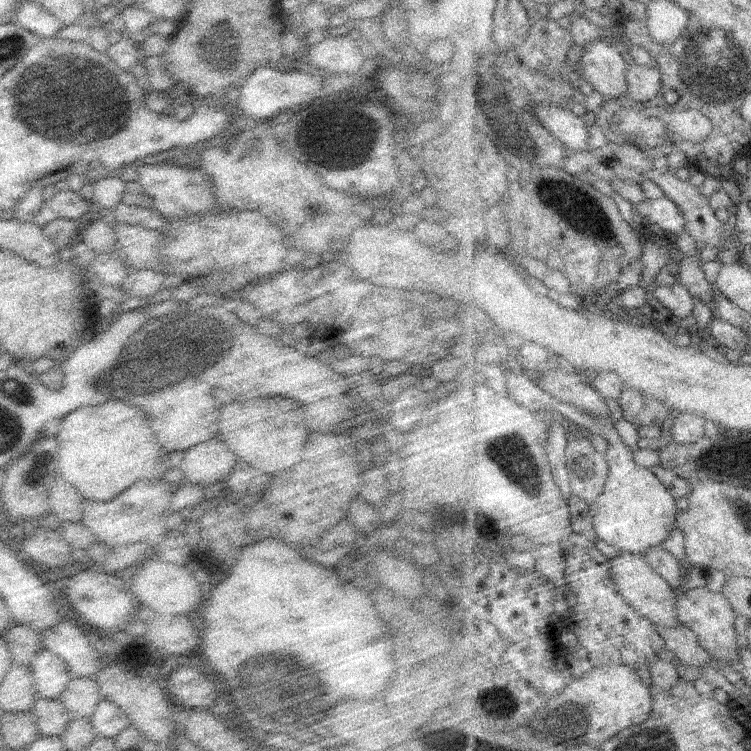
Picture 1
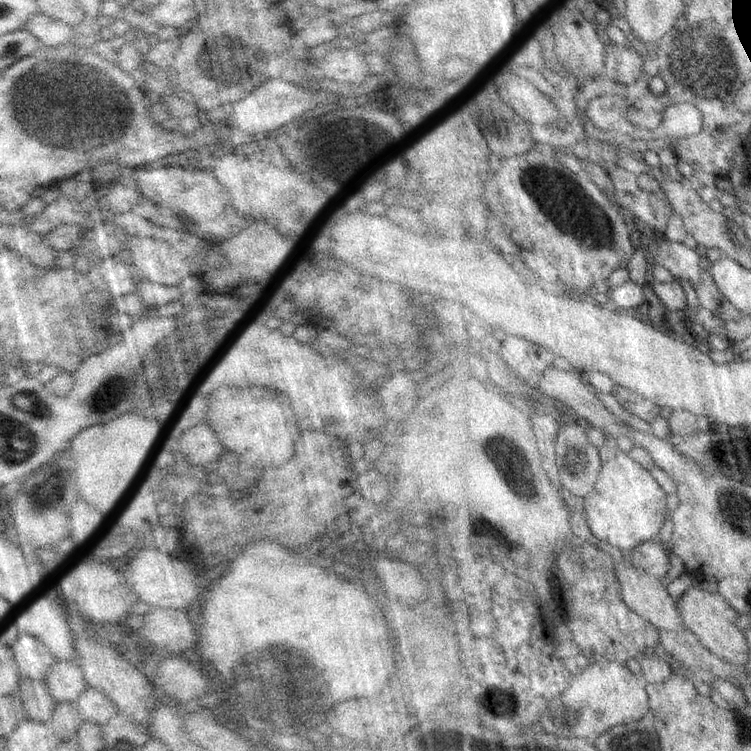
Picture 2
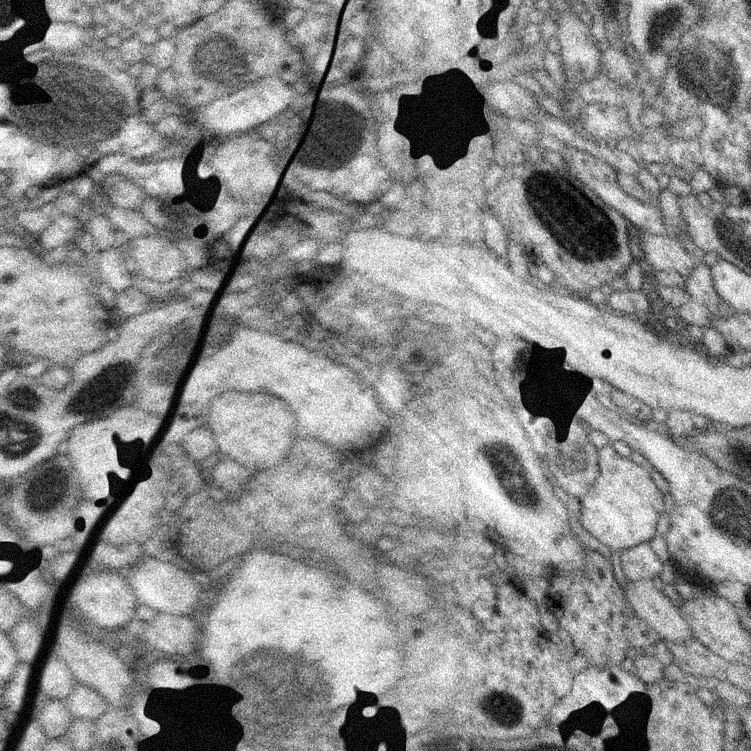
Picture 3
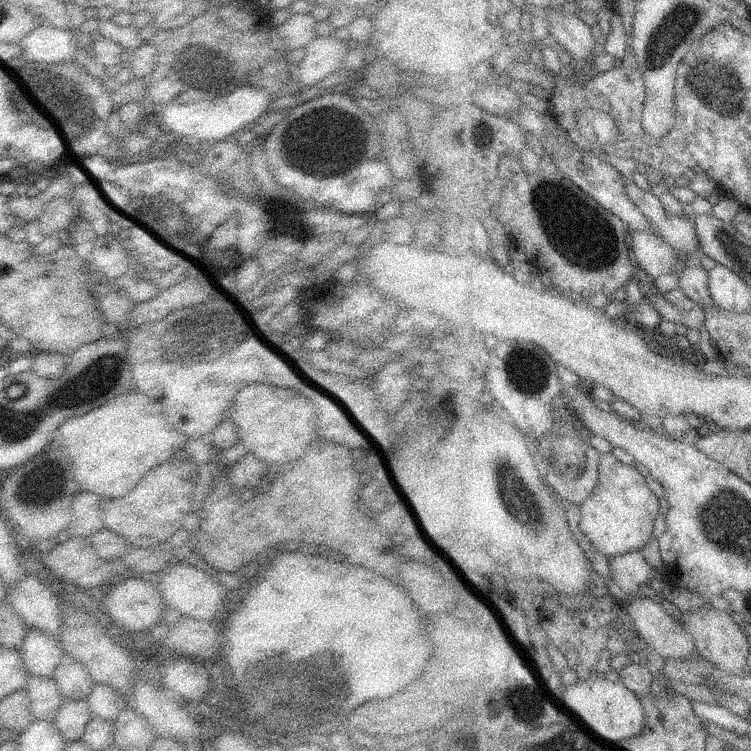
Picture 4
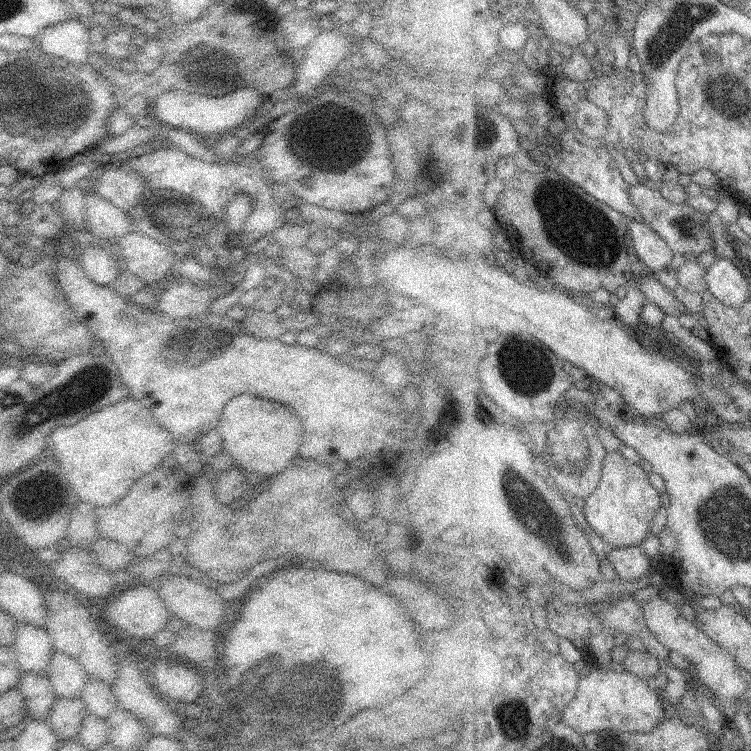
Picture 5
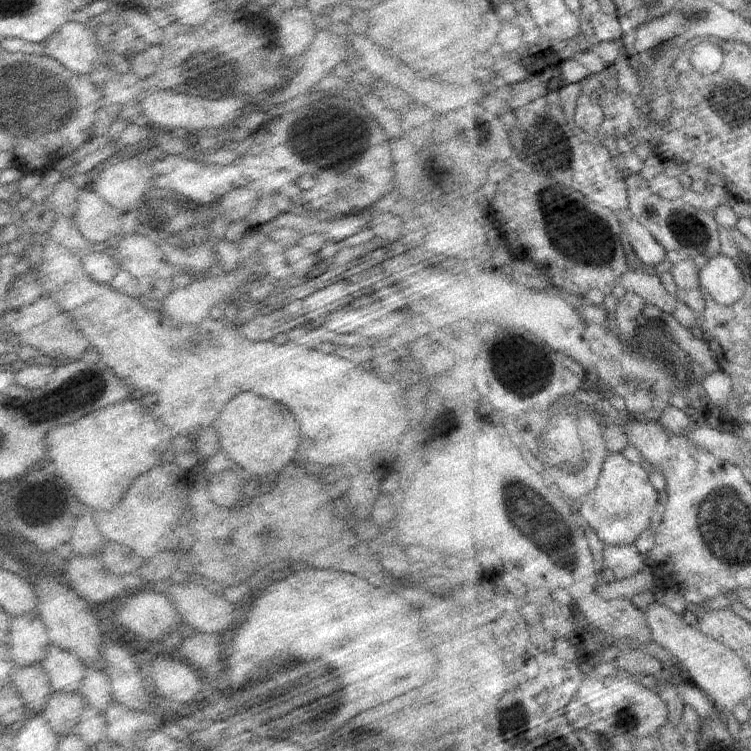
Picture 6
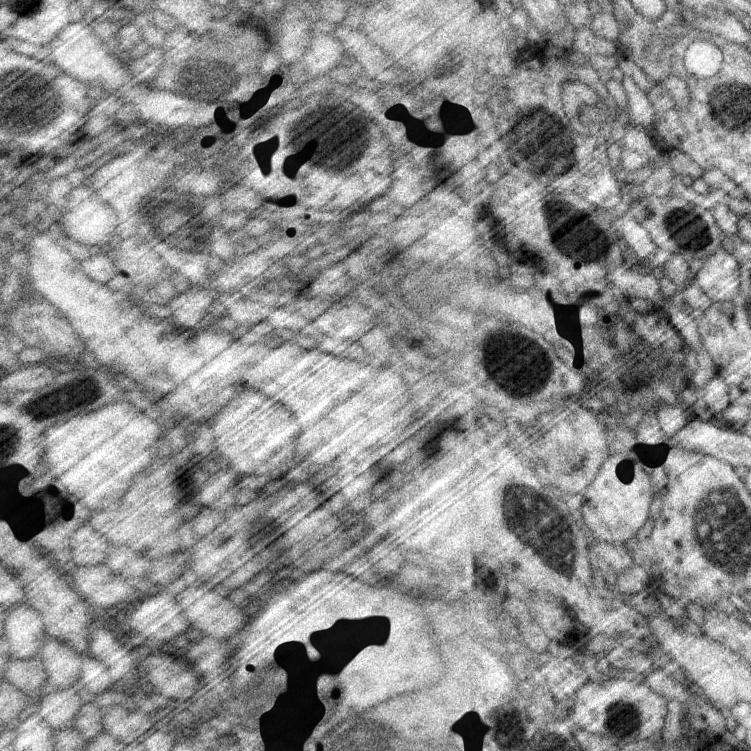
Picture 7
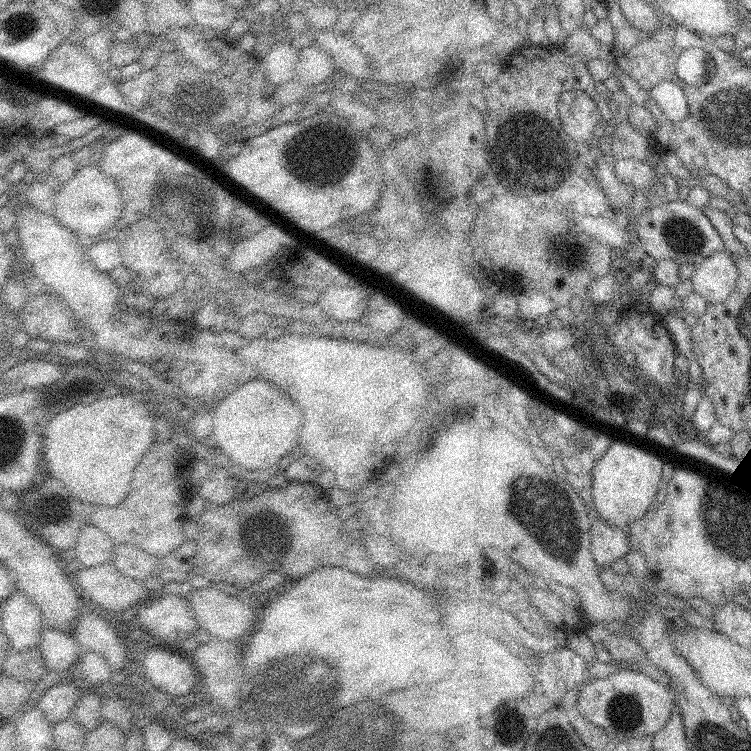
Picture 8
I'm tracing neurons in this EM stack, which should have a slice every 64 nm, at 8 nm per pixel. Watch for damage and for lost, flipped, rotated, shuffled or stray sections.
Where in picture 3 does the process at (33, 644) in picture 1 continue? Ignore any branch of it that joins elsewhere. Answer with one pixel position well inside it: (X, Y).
(29, 640)

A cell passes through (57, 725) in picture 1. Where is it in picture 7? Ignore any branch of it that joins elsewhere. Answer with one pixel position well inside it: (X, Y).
(28, 675)

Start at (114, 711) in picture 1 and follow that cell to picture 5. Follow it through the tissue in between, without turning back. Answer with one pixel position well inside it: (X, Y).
(100, 699)

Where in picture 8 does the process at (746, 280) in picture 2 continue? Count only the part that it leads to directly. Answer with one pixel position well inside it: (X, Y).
(716, 279)

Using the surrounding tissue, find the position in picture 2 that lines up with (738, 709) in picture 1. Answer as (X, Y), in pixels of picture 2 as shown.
(736, 707)

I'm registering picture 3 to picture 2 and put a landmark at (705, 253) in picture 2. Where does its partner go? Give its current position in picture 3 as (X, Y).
(706, 256)

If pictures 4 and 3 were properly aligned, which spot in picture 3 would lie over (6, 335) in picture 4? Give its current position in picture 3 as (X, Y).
(8, 344)

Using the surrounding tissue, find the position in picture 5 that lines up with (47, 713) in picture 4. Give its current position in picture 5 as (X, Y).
(44, 715)

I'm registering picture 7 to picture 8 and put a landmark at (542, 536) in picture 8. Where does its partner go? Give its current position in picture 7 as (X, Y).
(535, 548)

